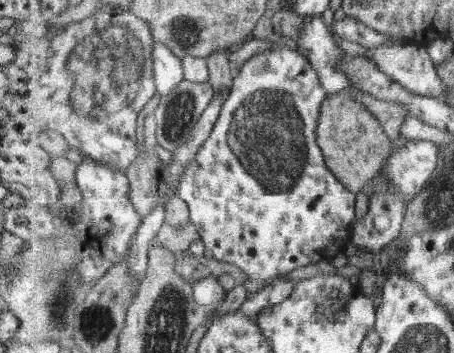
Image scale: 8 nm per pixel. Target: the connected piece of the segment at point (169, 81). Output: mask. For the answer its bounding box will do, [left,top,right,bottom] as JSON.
[154,43,186,97]

